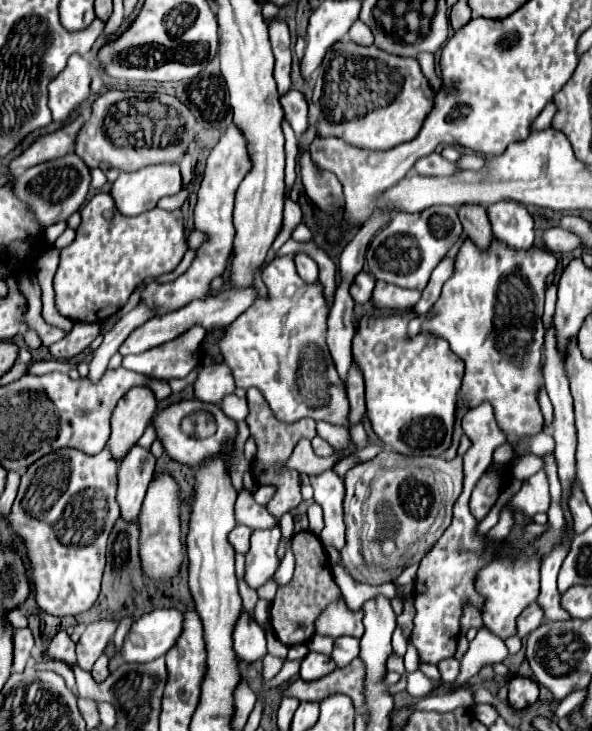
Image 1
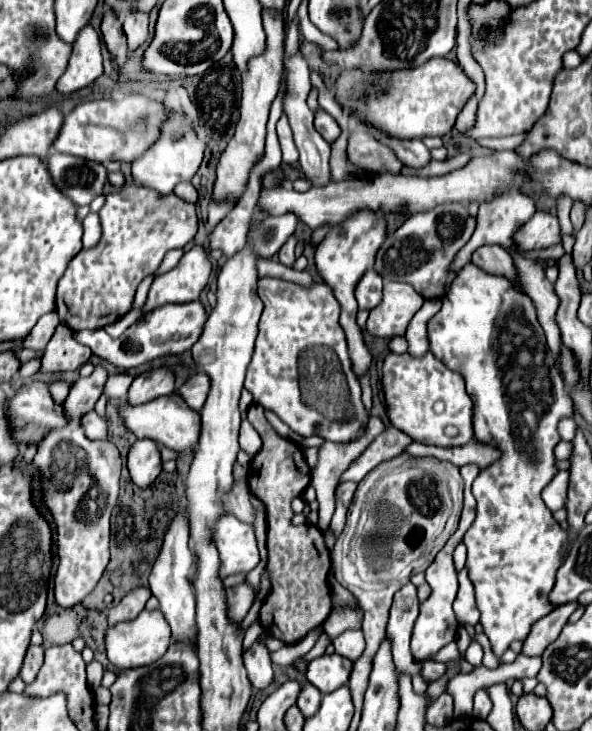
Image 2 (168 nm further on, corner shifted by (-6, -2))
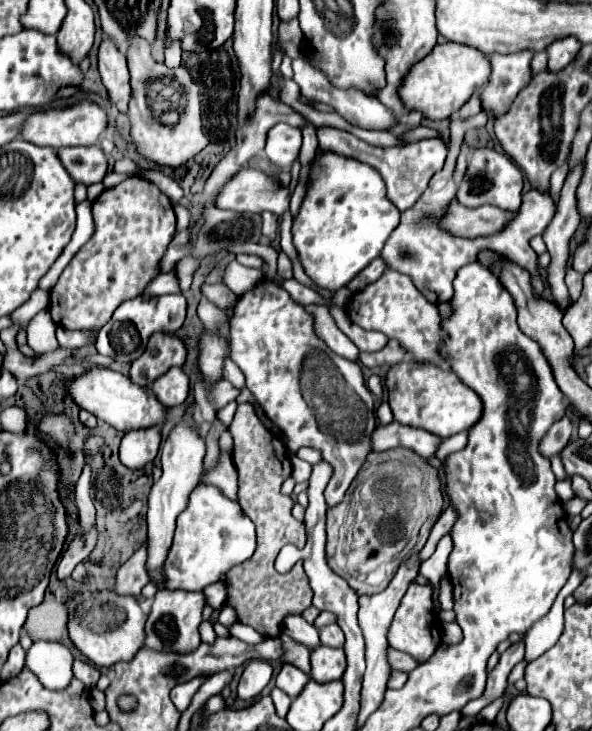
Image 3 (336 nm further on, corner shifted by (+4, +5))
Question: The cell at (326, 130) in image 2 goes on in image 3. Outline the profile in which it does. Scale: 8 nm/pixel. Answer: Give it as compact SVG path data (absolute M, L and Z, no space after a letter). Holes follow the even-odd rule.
M318 126L316 136L318 136L318 144L322 150L332 150L340 156L356 158L360 162L366 162L374 170L378 170L386 182L388 200L402 212L408 210L420 198L420 194L428 186L428 180L444 166L446 152L448 152L442 138L412 142L412 144L406 144L404 148L376 148L376 146L370 146L370 144L358 140L356 136L352 136L344 130L338 130L334 126Z

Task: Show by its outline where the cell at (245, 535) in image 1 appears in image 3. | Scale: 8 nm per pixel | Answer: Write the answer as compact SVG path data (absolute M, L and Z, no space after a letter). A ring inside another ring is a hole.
M198 484L188 500L186 510L176 520L174 542L164 562L168 590L204 590L224 578L224 574L248 560L256 548L256 530L252 520L242 512L238 502L228 500L216 486Z

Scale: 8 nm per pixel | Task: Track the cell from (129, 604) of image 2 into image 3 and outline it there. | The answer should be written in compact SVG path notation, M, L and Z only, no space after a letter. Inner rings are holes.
M140 548L128 562L124 562L116 576L114 592L120 596L140 596L140 590L150 582L144 570L146 548Z

